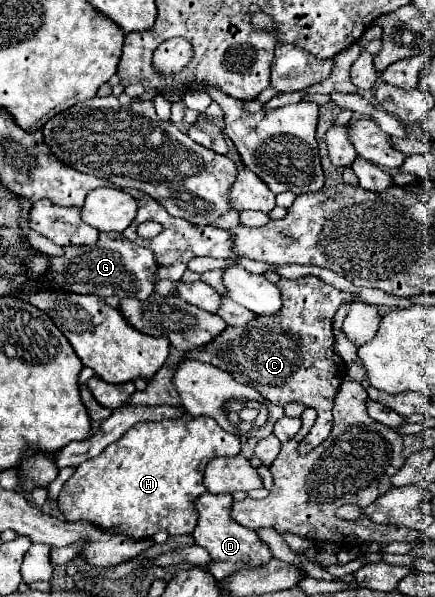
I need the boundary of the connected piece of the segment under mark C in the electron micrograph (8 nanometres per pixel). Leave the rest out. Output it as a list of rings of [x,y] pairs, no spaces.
[[[316,276],[296,280],[282,278],[278,288],[282,294],[282,310],[278,314],[258,316],[244,328],[230,326],[214,342],[204,346],[202,352],[186,352],[186,358],[198,358],[230,372],[234,380],[256,388],[272,404],[286,406],[298,402],[306,408],[314,408],[318,412],[316,424],[298,444],[298,452],[308,454],[332,430],[332,402],[346,376],[346,364],[332,348],[332,318],[338,306],[346,300],[354,300],[354,296],[336,290]]]

